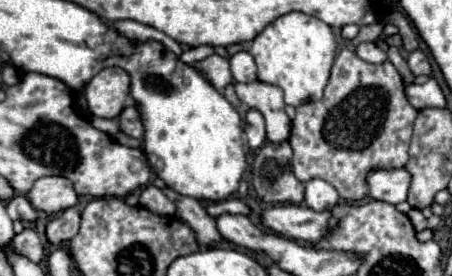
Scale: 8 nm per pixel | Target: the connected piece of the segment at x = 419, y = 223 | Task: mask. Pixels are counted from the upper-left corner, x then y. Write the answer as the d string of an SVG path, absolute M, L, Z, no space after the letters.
M412 208L407 216L417 232L423 231L427 228L427 219L423 216L420 210Z

